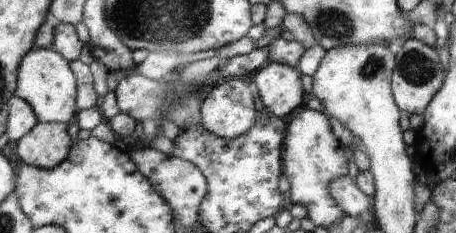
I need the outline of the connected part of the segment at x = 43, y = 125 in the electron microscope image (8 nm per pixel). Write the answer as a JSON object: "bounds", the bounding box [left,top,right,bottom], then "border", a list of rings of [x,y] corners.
{"bounds":[17,121,72,169],"border":[[[38,121],[29,133],[17,140],[19,157],[25,164],[47,169],[65,162],[72,146],[67,126],[61,122]]]}

